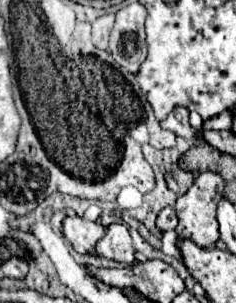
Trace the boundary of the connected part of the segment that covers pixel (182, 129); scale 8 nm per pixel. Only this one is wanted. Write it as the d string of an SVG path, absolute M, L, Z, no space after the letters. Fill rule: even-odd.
M175 107L175 109L169 113L169 117L167 117L165 121L161 121L161 127L173 131L175 135L179 135L179 137L183 137L183 139L193 141L193 145L205 143L205 139L203 139L203 135L201 135L201 129L191 127L191 123L189 123L189 109L187 109L187 107Z

